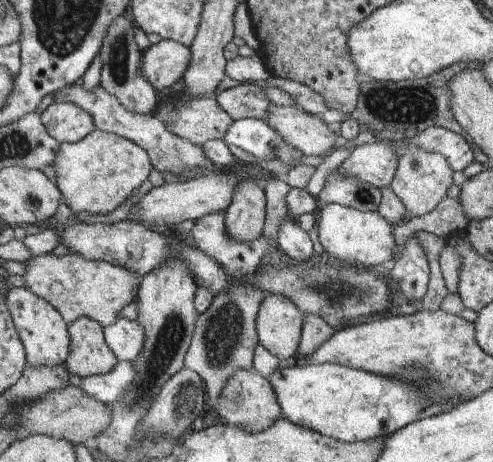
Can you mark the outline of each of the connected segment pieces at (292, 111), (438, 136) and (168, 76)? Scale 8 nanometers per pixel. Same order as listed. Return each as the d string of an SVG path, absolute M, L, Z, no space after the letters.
M274 104L265 121L282 136L286 144L308 156L330 155L343 143L321 117L304 112L295 105Z
M432 127L430 130L422 131L418 136L409 138L406 144L444 155L444 158L456 170L463 171L464 168L475 162L474 151L466 139L444 127Z
M160 39L160 42L151 44L148 50L145 50L140 58L140 74L142 78L149 82L154 90L161 92L170 88L174 82L182 80L182 77L190 68L192 52L191 48L186 48L183 43L174 42L172 39Z

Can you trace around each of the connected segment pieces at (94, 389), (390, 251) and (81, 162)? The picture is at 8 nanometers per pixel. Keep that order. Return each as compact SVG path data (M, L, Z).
M118 362L114 369L103 375L83 377L81 388L100 402L112 404L126 394L136 378L133 362Z
M336 203L326 204L320 211L316 225L324 251L339 260L342 265L372 269L373 266L390 260L394 255L396 240L392 225L378 211L364 212Z
M94 129L82 141L61 143L54 167L64 202L76 214L108 214L118 208L152 172L150 155L144 147L114 133Z

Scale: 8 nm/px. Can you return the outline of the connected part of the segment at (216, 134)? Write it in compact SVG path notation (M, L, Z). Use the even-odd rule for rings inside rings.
M182 96L178 100L160 102L155 114L172 133L201 146L211 140L224 139L228 129L235 122L232 116L220 106L218 99L206 98L206 96L189 99Z

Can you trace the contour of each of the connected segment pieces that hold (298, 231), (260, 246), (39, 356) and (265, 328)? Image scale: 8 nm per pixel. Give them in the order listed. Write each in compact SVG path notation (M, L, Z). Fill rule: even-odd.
M288 216L284 226L280 226L278 245L281 247L280 252L284 252L296 262L315 259L310 236L293 217Z
M217 212L195 220L188 237L196 247L204 251L204 254L216 259L216 262L219 262L220 266L223 266L223 269L231 275L232 280L237 281L238 278L246 278L249 274L255 273L263 259L272 253L274 246L268 238L263 236L256 242L236 242L231 238L231 234L228 234L227 223L224 222L225 217L223 212Z
M13 287L5 291L7 306L15 328L26 348L28 364L32 366L58 366L70 356L71 334L63 315L47 299L40 298L26 287Z
M265 294L257 318L259 345L279 360L298 359L306 315L284 294Z

